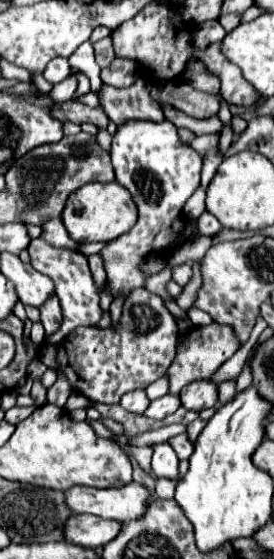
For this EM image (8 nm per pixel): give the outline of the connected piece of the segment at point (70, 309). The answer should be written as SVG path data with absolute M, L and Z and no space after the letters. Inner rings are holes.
M32 239L30 247L30 265L44 273L46 277L50 277L54 281L56 287L56 295L60 297L60 305L62 305L62 327L54 333L54 335L46 335L44 337L44 345L60 345L62 339L76 327L80 325L96 325L102 317L102 309L98 303L98 291L96 291L96 283L92 279L90 267L88 267L88 259L86 255L78 253L78 251L70 251L70 249L58 249L48 245L44 239ZM82 305L86 309L82 309Z

